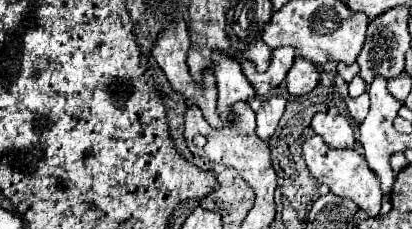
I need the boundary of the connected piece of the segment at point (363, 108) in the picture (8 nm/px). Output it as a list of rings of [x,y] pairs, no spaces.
[[[364,92],[364,94],[358,96],[358,98],[346,98],[346,104],[348,104],[348,112],[350,112],[352,120],[360,122],[360,120],[366,118],[366,114],[368,114],[370,110],[369,94]]]

